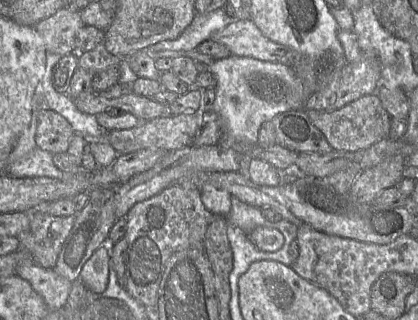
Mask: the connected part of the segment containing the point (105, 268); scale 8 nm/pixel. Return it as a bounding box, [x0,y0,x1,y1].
[79,244,109,293]

